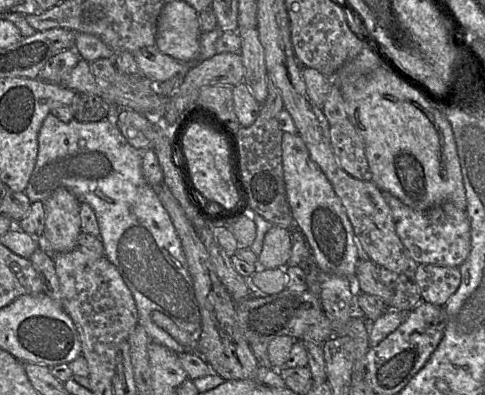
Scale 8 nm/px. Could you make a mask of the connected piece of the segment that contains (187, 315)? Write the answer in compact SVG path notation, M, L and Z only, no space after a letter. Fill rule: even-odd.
M49 113L39 130L37 160L24 193L31 203L45 202L57 188L62 187L71 191L80 203L91 206L98 221L104 255L117 268L132 293L138 312L138 324L146 330L151 341L180 354L192 350L179 344L167 331L156 325L151 319L151 312L165 314L191 335L196 335L200 330L201 313L180 238L156 188L150 186L143 177L142 159L146 151L128 143L114 118L98 122L79 122L73 119L64 123Z

